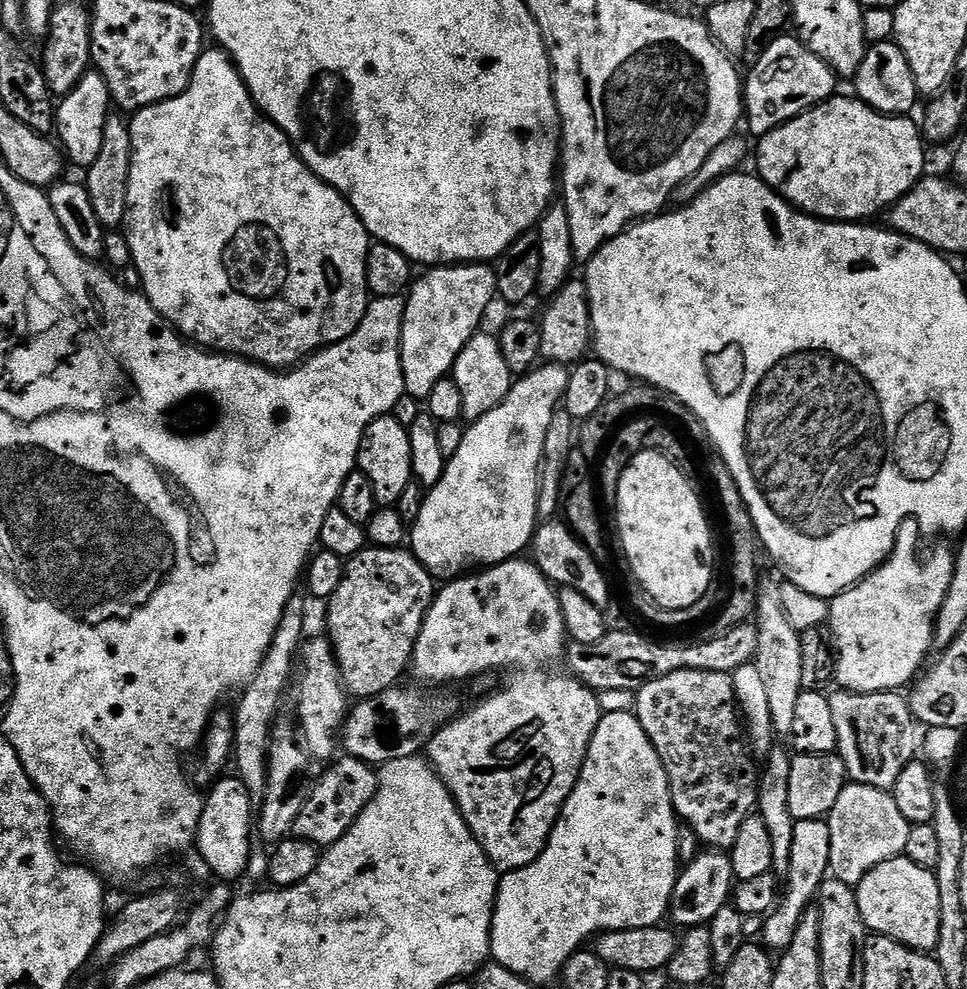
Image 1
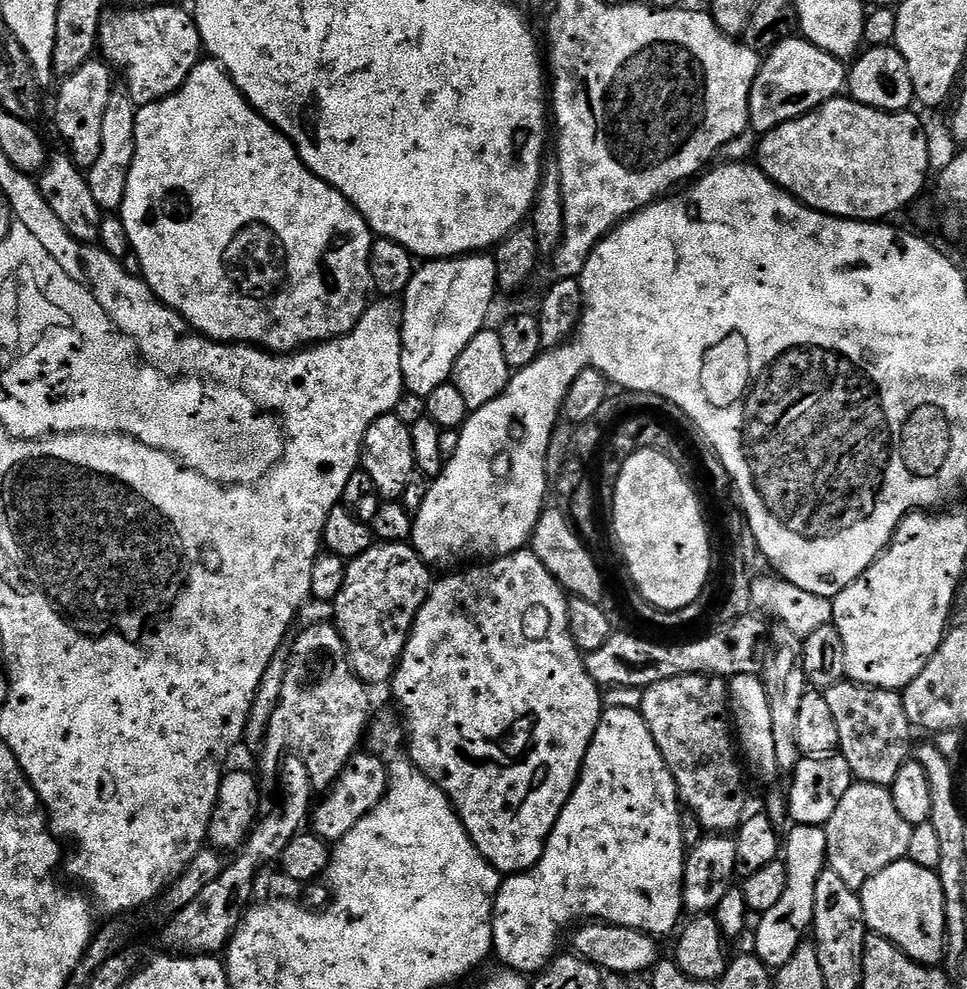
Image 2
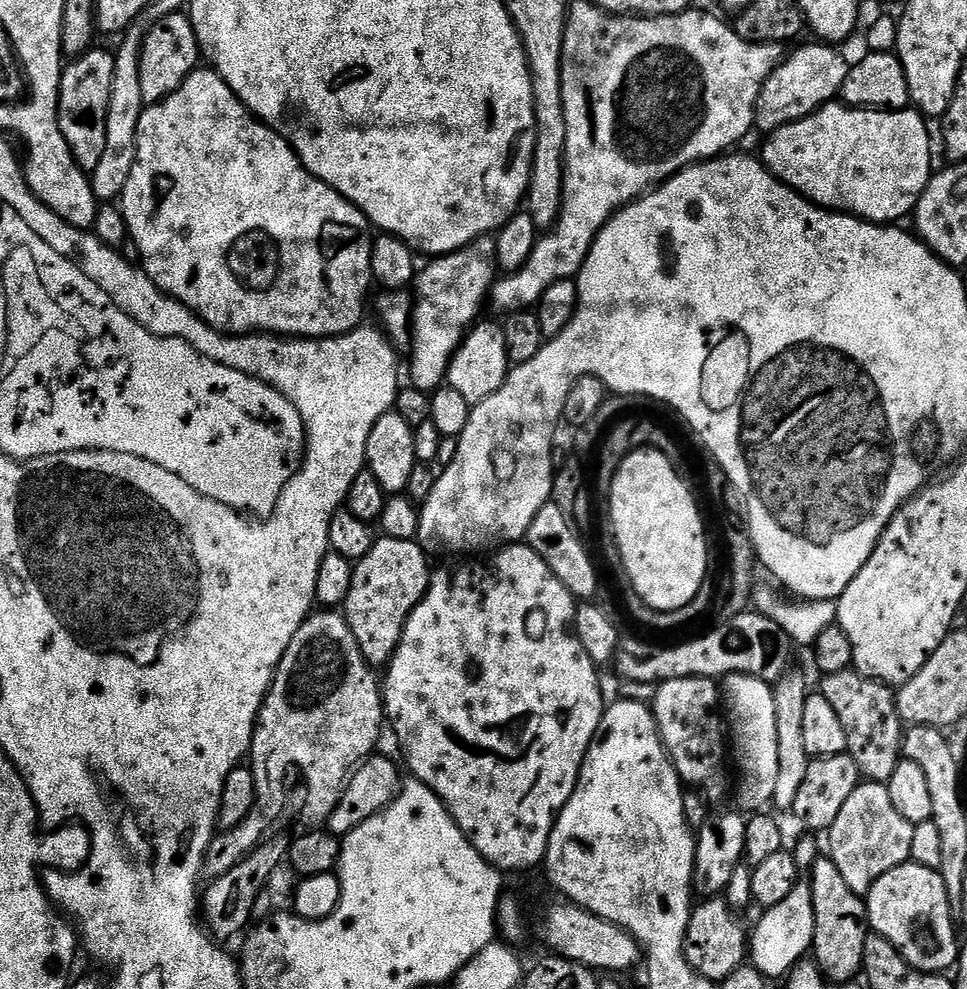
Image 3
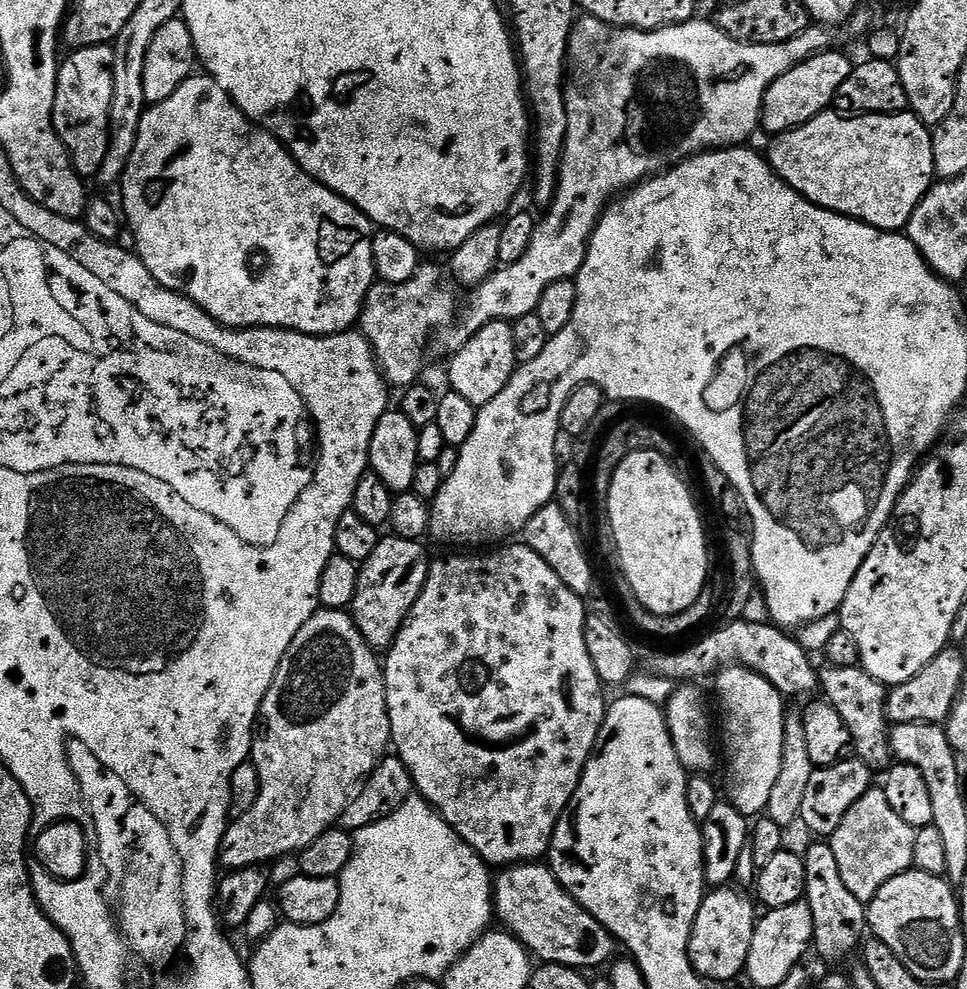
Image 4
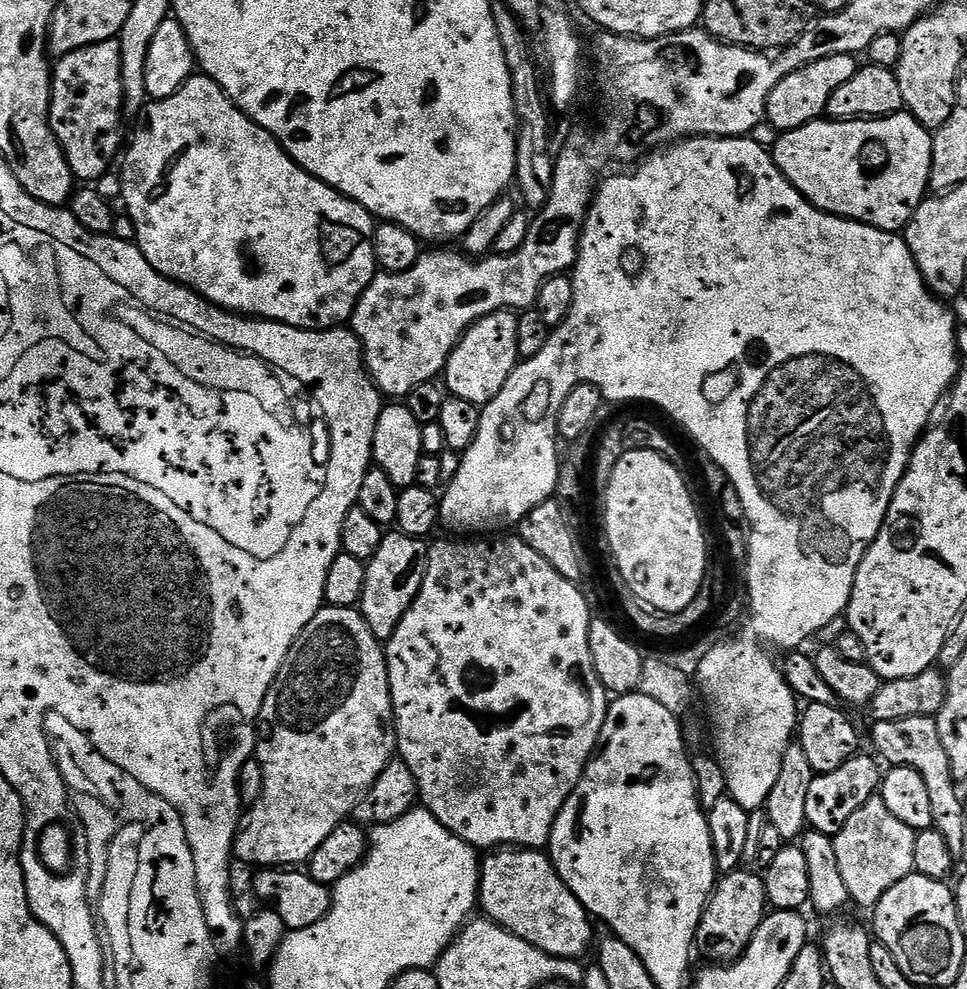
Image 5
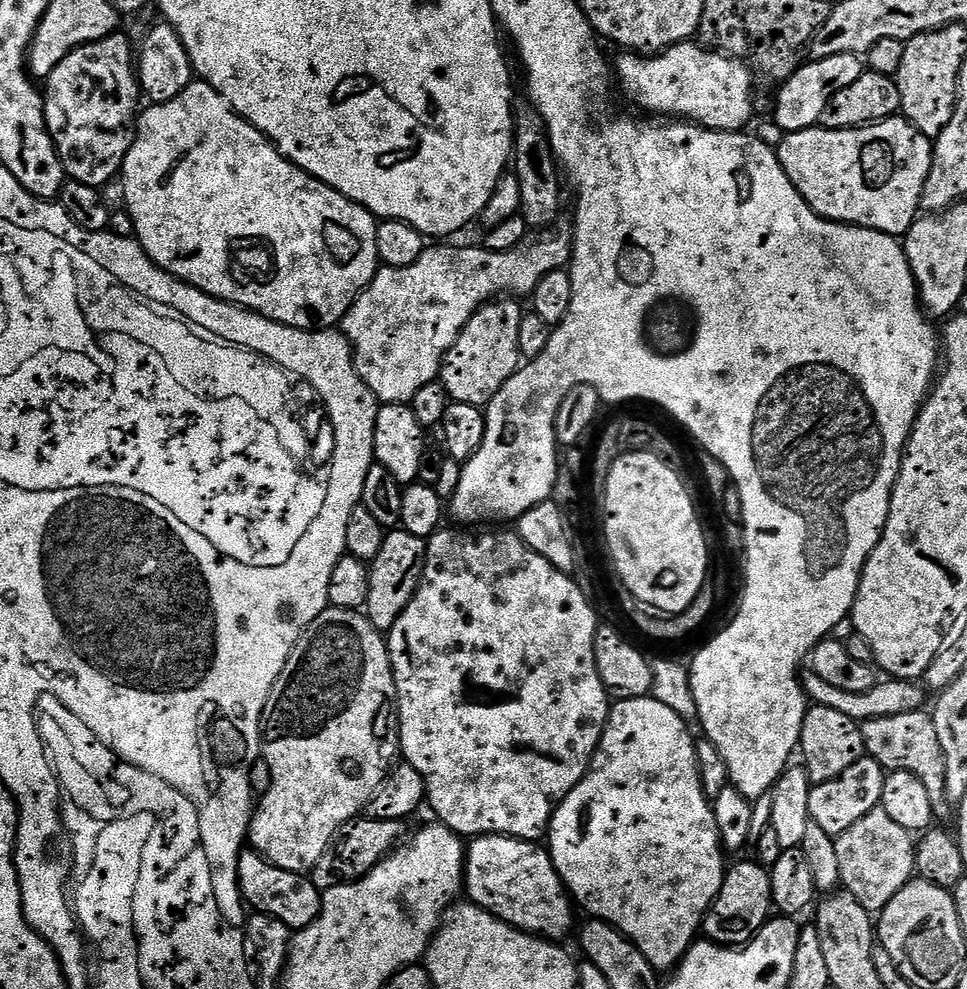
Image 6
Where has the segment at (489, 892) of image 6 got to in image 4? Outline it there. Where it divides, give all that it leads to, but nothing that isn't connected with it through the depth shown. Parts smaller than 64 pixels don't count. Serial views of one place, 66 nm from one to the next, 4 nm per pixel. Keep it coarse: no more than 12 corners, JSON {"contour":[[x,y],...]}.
{"contour":[[544,862],[503,869],[494,916],[537,961],[600,968],[617,941]]}

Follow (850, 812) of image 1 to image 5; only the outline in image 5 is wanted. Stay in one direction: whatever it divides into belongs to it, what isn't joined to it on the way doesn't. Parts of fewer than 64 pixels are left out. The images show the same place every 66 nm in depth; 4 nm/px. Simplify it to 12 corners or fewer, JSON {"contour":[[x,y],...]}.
{"contour":[[866,802],[832,837],[848,899],[913,875],[916,831]]}

